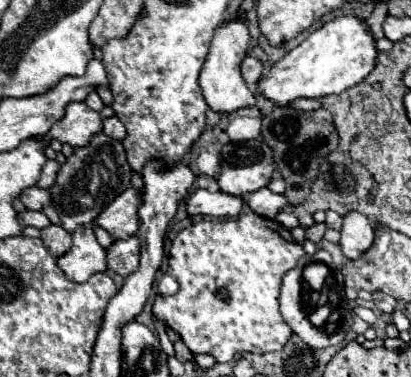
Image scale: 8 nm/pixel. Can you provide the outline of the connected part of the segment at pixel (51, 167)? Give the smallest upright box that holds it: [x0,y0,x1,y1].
[37,159,59,189]

